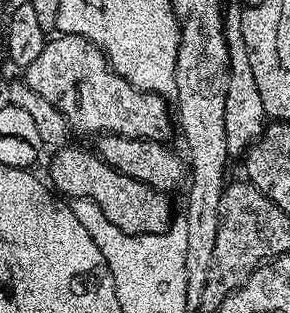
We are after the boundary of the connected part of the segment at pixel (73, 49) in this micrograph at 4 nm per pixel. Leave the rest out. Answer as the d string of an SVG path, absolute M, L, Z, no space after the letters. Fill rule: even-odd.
M78 34L53 37L46 41L35 64L24 67L23 78L39 96L51 100L63 112L76 133L78 130L90 136L122 134L127 138L168 139L171 106L162 95L148 94L123 80L109 65L100 46L91 40Z

